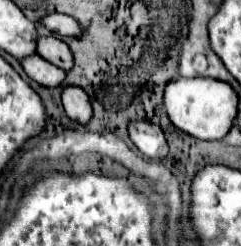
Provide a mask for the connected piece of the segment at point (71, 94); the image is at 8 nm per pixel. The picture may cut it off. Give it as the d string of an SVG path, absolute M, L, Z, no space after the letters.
M65 87L63 91L63 107L69 119L87 125L93 117L93 107L89 95L81 87Z

